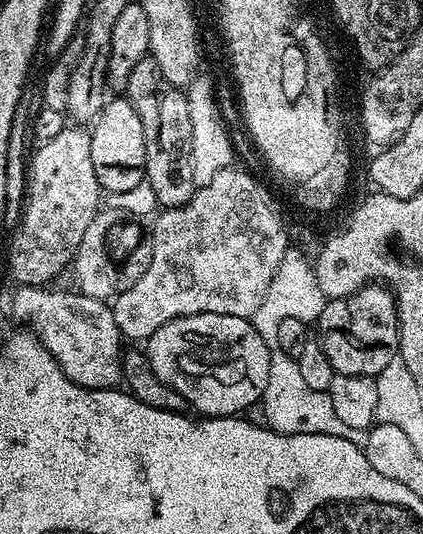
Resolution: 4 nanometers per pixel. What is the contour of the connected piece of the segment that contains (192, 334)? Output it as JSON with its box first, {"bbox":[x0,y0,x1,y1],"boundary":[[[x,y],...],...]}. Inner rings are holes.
{"bbox":[144,314,270,418],"boundary":[[[189,314],[165,322],[144,342],[144,353],[154,375],[165,386],[171,386],[179,396],[185,398],[202,416],[228,418],[243,413],[253,402],[262,401],[262,393],[268,384],[270,349],[264,344],[260,332],[256,332],[253,321],[227,314]]]}

